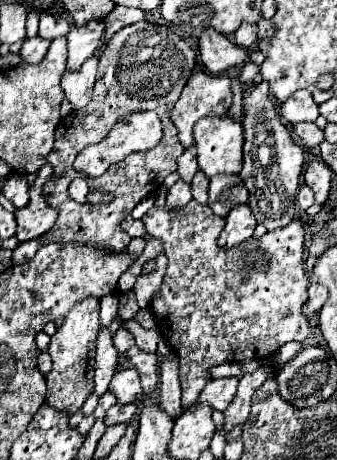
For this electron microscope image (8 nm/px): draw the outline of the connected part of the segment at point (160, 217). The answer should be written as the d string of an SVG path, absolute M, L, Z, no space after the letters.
M189 201L181 211L171 211L165 207L151 207L141 219L151 237L165 243L167 271L163 275L161 287L151 297L153 317L169 349L179 357L181 363L181 387L183 387L183 407L189 409L197 403L203 387L211 381L209 369L223 363L245 363L261 361L277 353L277 349L289 341L303 341L311 333L309 317L303 313L307 303L309 277L305 275L303 263L303 241L305 229L301 221L291 221L283 229L267 231L261 237L251 237L231 251L223 251L218 246L218 238L225 226L225 218L216 216L209 205L199 205Z

